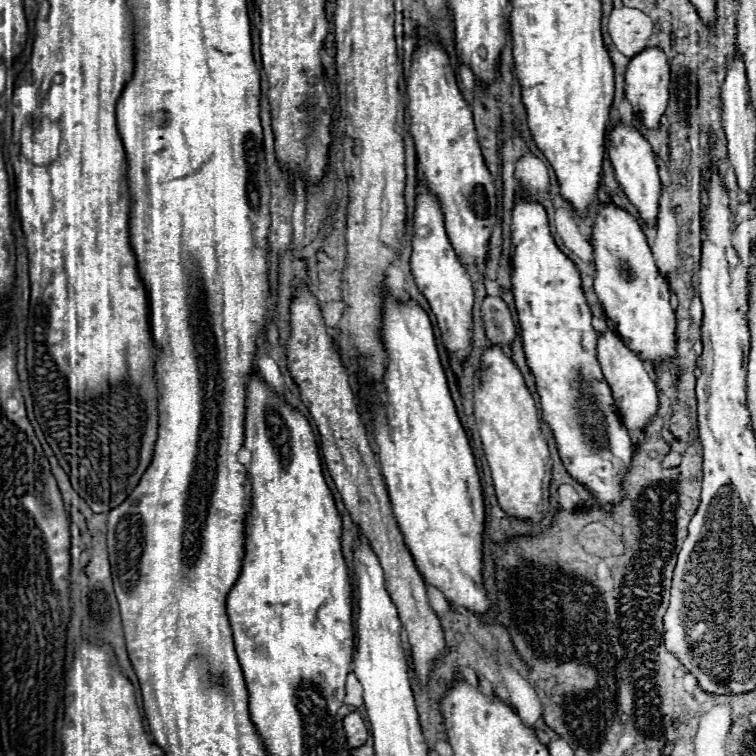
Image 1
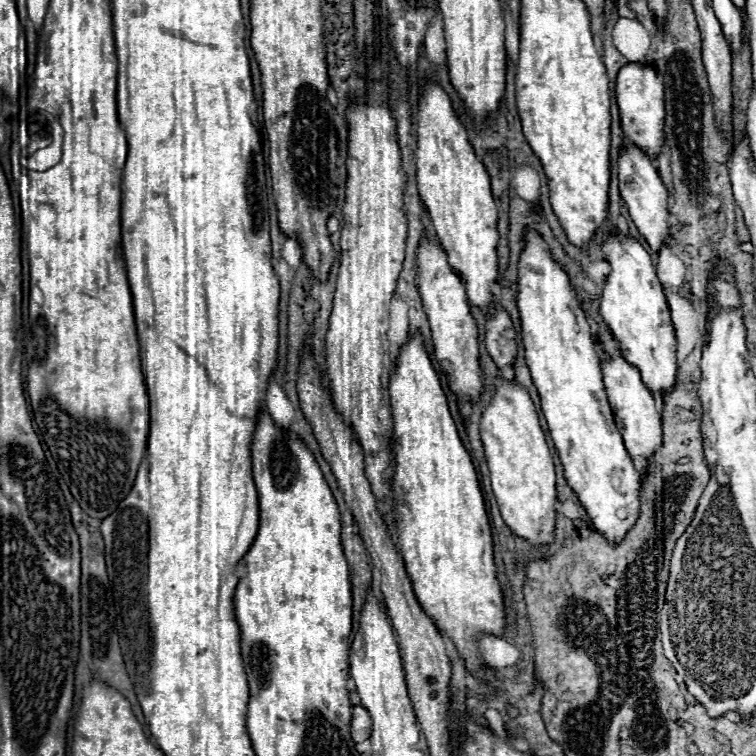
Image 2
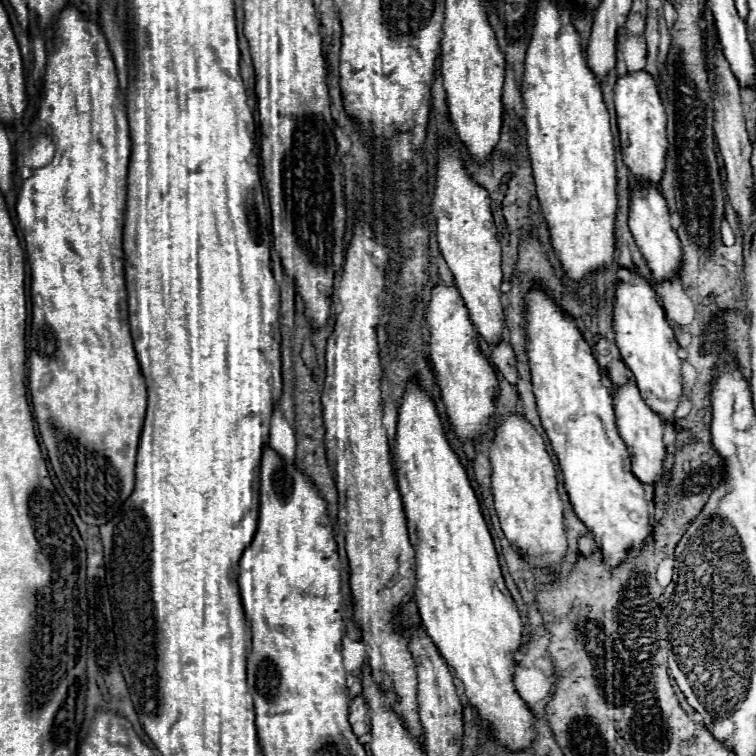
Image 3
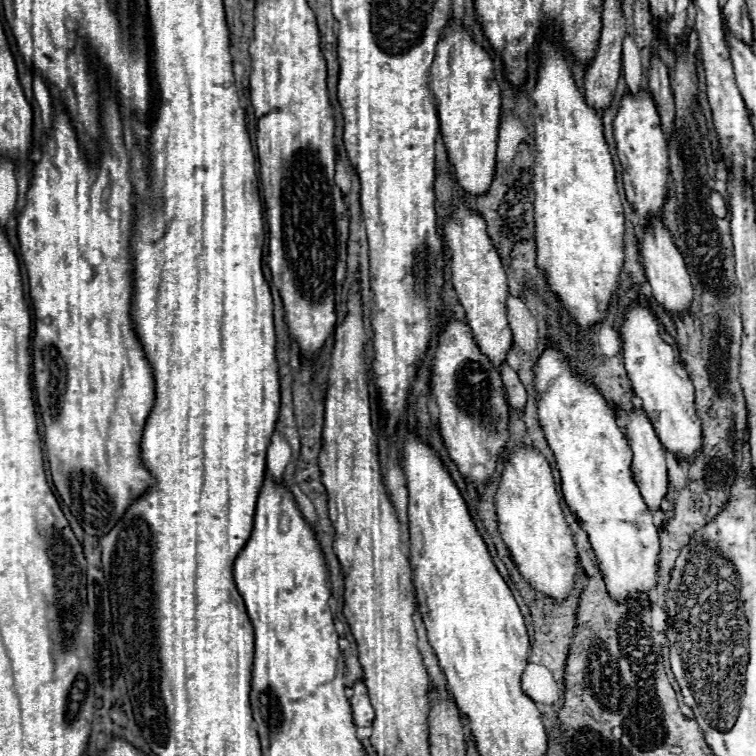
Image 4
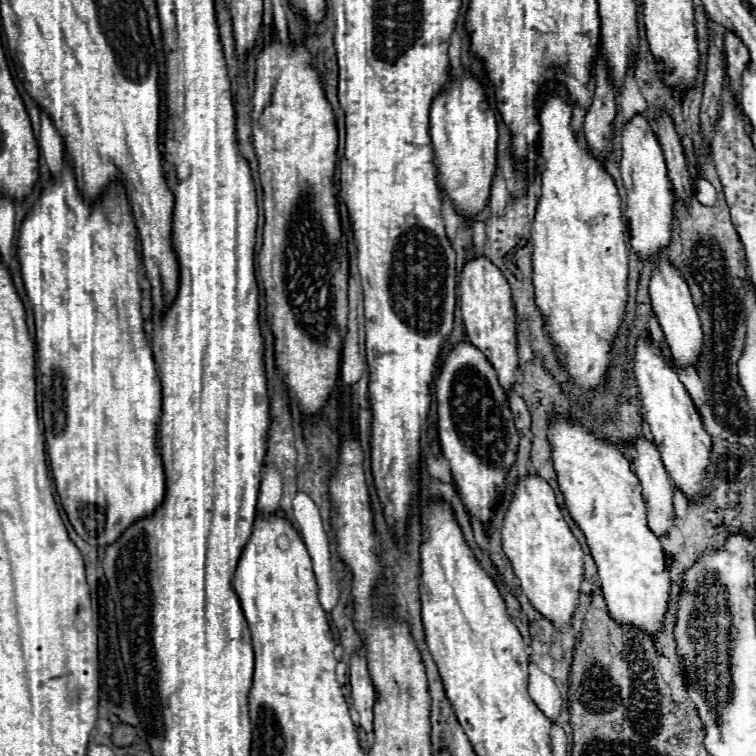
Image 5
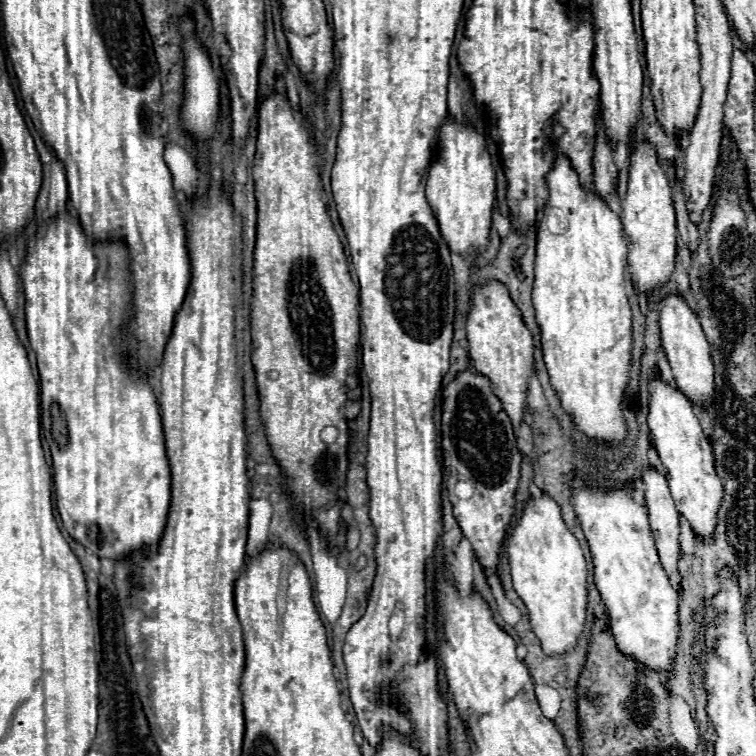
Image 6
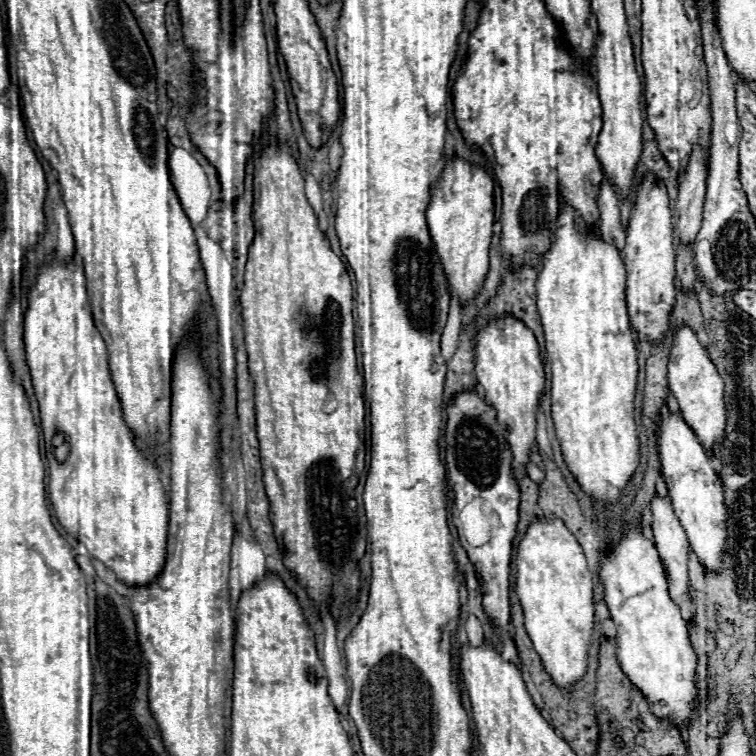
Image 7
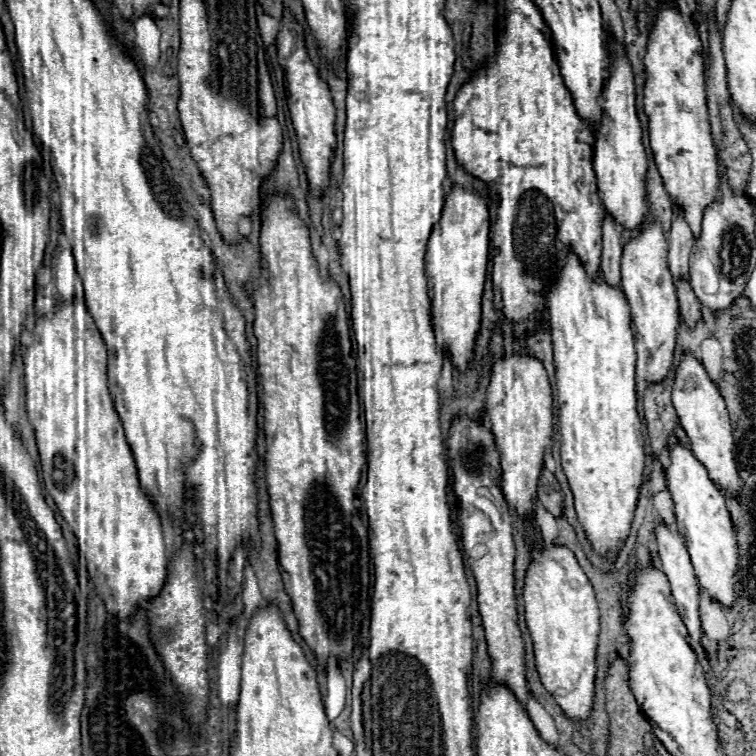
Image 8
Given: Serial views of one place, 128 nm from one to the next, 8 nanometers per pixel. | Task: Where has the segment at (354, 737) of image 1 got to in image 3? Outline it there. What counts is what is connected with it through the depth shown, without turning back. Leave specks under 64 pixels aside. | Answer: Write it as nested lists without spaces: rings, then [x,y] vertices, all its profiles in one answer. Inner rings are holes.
[[[358,694],[352,702],[350,702],[350,716],[348,716],[354,734],[360,736],[364,732],[370,732],[370,716],[368,716],[368,704],[366,698],[362,694]]]

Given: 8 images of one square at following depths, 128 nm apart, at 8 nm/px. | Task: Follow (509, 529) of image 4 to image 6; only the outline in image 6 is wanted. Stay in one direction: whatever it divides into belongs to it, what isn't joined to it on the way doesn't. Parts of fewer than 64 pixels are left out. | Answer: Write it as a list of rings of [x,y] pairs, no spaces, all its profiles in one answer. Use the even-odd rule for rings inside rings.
[[[550,496],[530,498],[518,526],[508,538],[508,560],[516,594],[528,608],[532,632],[548,656],[576,648],[586,624],[588,564],[574,534],[566,528],[560,508]]]

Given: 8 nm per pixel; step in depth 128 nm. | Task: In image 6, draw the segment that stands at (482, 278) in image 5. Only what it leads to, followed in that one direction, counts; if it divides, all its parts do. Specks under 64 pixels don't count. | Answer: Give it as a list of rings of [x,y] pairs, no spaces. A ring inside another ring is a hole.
[[[488,282],[472,290],[472,310],[466,322],[468,354],[478,374],[486,376],[492,384],[492,392],[500,398],[502,410],[512,420],[514,432],[528,414],[528,380],[534,368],[534,344],[532,334],[526,328],[516,304],[506,296],[506,288],[498,282]]]

